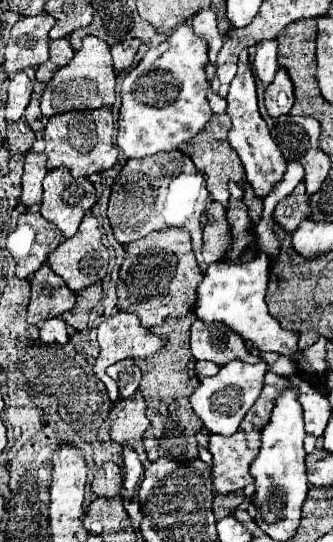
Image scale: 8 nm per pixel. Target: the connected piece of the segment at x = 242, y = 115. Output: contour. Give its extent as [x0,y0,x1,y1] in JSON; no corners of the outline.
[227,49,287,199]

